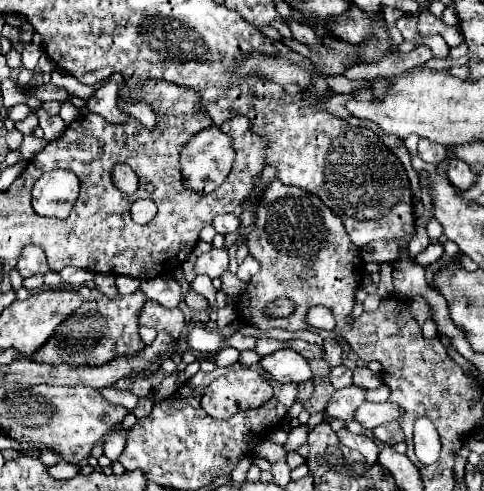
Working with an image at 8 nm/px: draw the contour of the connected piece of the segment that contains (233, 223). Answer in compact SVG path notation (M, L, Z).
M221 214L213 220L213 228L219 232L219 234L231 234L235 230L241 228L241 220L235 216L235 214Z

